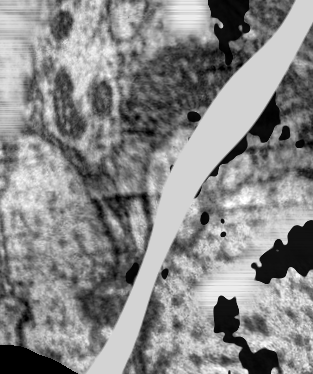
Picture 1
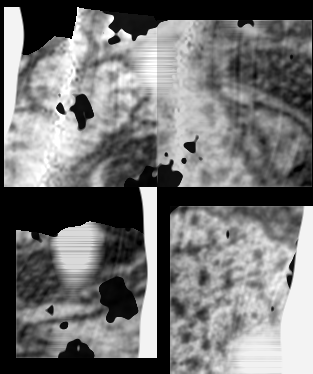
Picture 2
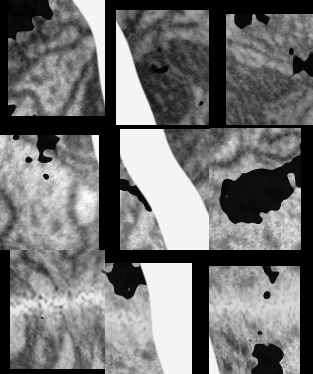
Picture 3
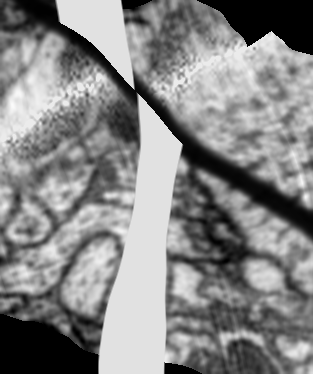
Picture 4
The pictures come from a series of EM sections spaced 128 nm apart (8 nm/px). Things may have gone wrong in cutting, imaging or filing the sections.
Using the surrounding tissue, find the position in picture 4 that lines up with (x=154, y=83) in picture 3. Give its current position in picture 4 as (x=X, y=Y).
(x=51, y=172)

